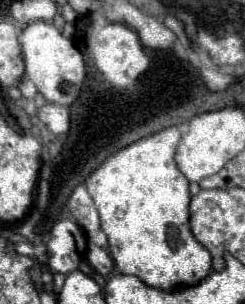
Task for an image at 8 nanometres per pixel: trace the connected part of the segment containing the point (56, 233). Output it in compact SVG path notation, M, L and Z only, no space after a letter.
M60 220L54 224L50 232L50 240L46 242L46 268L50 274L70 274L76 270L82 254L87 249L87 241L78 224L72 220Z

